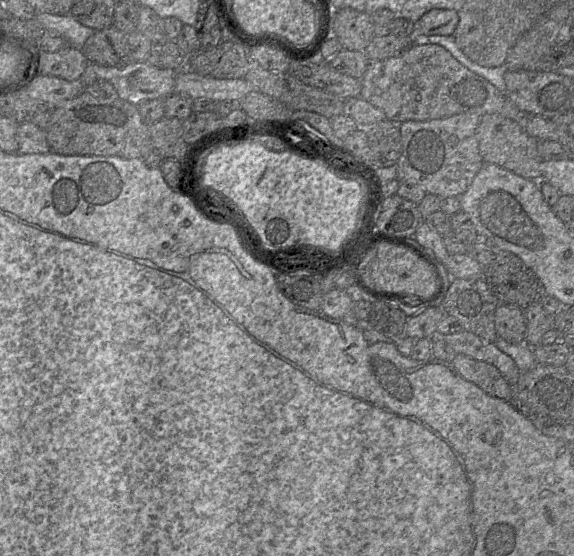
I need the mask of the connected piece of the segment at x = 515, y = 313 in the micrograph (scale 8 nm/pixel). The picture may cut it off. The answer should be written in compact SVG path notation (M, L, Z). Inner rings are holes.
M498 305L495 311L497 337L509 343L526 343L526 317L524 309L508 305Z

